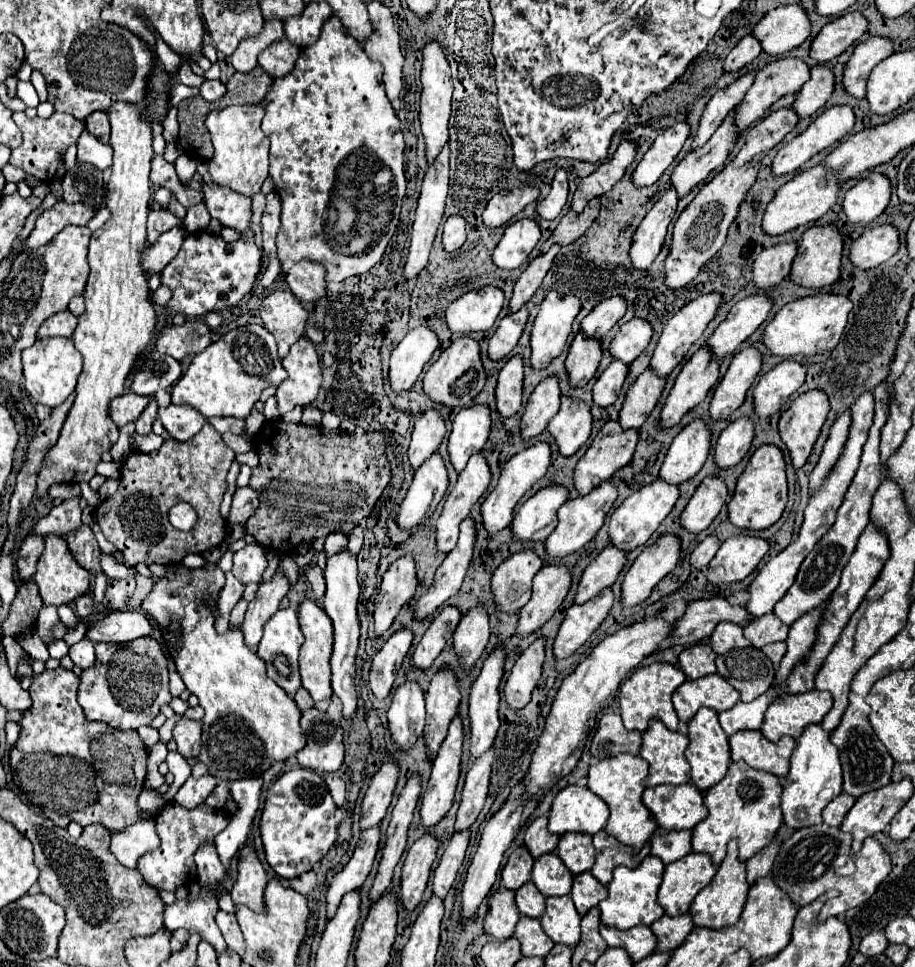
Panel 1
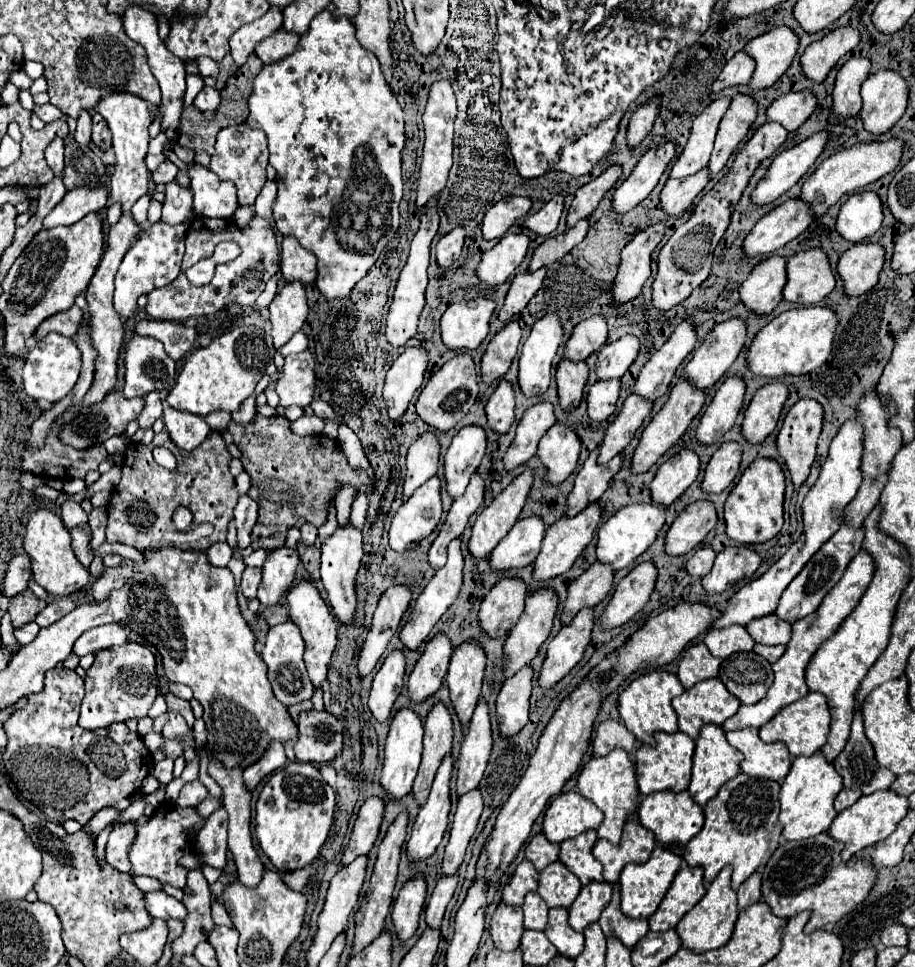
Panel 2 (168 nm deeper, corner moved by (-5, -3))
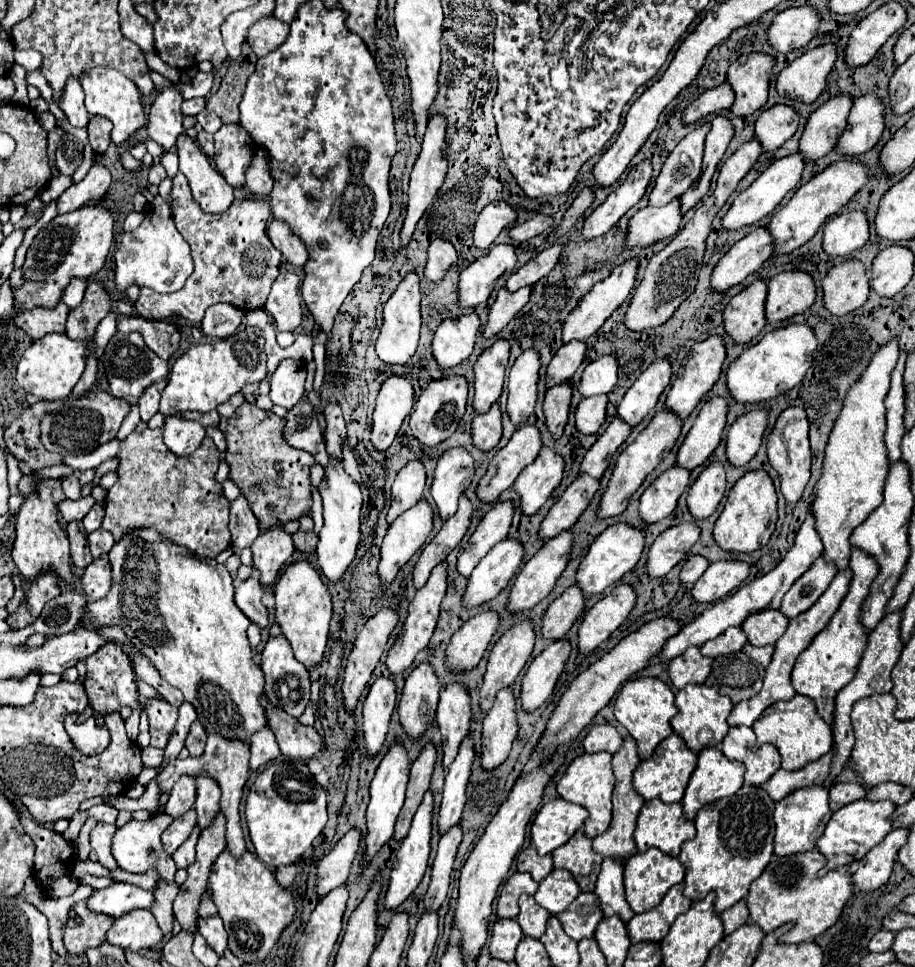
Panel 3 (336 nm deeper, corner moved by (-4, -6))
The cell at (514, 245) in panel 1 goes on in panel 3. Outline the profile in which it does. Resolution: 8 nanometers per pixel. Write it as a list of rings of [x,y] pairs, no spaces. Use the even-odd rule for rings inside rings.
[[[499,244],[499,246],[493,246],[489,250],[489,254],[473,260],[461,274],[459,274],[459,284],[457,284],[457,304],[461,308],[475,308],[479,306],[481,302],[485,302],[489,298],[489,294],[493,292],[493,286],[495,282],[507,274],[507,272],[513,272],[515,268],[515,262],[517,262],[517,256],[515,256],[515,248],[511,244]]]

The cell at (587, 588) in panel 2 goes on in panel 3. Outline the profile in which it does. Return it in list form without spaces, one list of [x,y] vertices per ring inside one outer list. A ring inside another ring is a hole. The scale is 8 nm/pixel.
[[[577,586],[567,588],[559,598],[555,598],[543,614],[541,636],[547,640],[561,640],[573,622],[583,614],[585,596]]]

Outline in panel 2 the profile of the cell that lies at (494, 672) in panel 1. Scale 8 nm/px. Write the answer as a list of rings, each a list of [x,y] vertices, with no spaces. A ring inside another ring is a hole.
[[[480,699],[470,719],[468,733],[458,757],[458,777],[456,777],[458,795],[464,795],[470,789],[478,787],[490,755],[492,755],[490,711],[488,711],[488,703]]]

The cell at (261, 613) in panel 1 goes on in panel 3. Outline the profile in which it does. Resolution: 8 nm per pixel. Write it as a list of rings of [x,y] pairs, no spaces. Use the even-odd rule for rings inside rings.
[[[275,524],[257,536],[257,540],[251,544],[251,552],[255,568],[261,572],[261,584],[269,588],[277,580],[283,564],[295,552],[295,546],[291,534],[287,534],[281,524]]]

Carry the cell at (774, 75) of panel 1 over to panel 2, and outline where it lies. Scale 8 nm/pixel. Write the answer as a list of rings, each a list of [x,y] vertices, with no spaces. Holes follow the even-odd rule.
[[[736,95],[720,121],[716,145],[710,157],[710,171],[712,175],[720,173],[730,159],[730,155],[736,151],[738,143],[746,137],[748,129],[752,127],[754,119],[758,115],[758,103],[750,95]]]

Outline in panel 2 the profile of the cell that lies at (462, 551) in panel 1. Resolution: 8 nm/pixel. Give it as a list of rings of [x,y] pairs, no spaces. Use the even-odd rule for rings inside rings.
[[[454,539],[448,545],[448,561],[442,569],[436,571],[436,575],[432,577],[432,581],[426,585],[426,589],[420,593],[420,597],[414,603],[414,611],[412,615],[408,615],[402,631],[400,631],[400,639],[406,647],[416,649],[432,631],[432,627],[436,625],[436,621],[444,615],[444,611],[458,599],[458,593],[462,589],[462,573],[464,573],[464,557],[462,557],[462,539]]]

